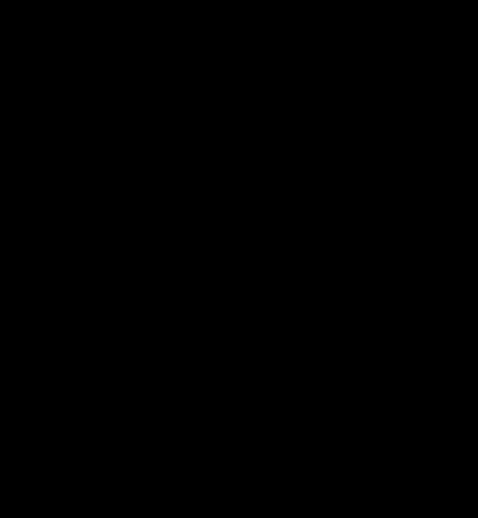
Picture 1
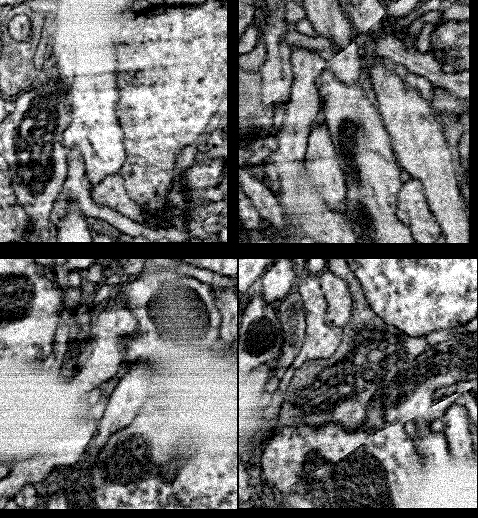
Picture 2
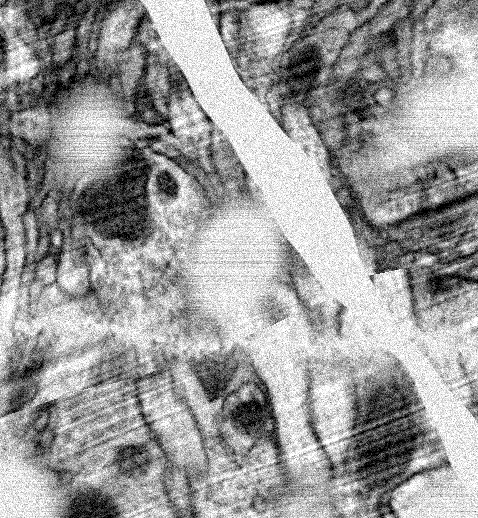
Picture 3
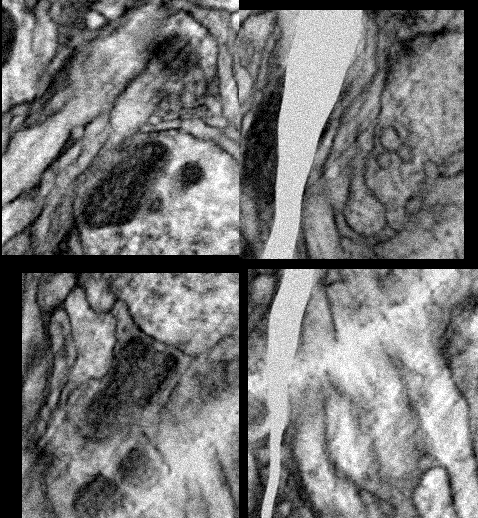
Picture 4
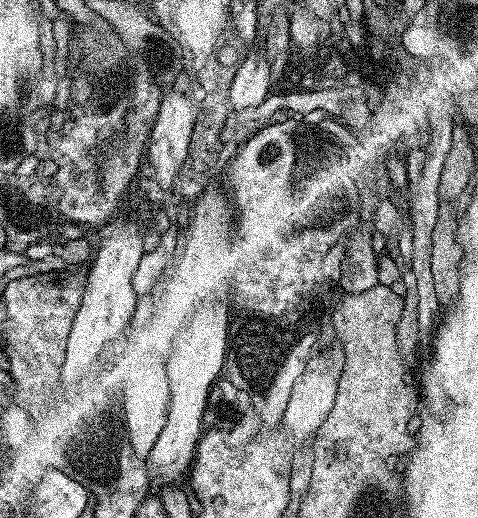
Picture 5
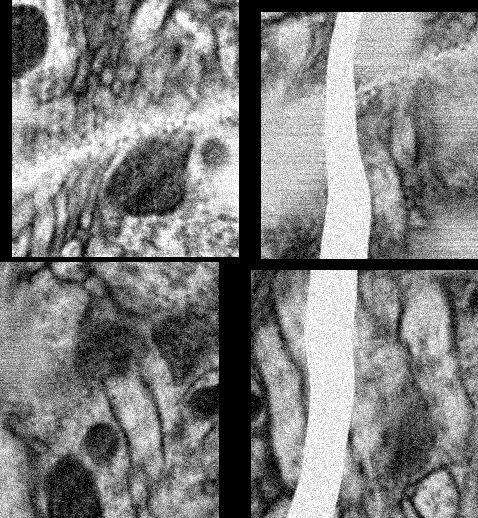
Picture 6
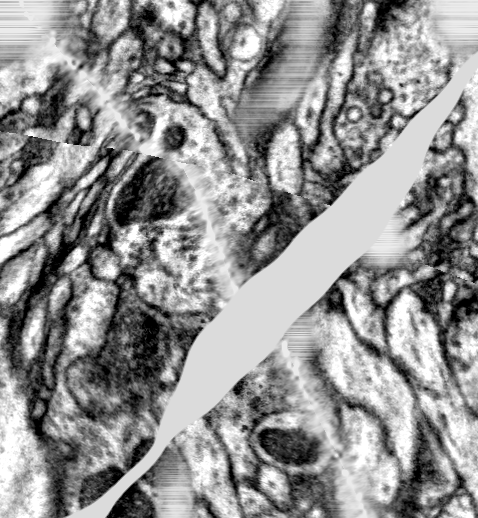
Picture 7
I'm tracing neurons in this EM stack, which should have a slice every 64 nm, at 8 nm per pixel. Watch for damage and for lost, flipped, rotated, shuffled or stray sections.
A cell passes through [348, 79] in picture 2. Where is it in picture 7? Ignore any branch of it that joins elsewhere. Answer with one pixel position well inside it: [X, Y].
[368, 320]

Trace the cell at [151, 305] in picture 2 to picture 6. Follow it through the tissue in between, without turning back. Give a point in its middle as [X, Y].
[192, 32]

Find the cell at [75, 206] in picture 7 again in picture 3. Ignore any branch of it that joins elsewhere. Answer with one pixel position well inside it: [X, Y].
[33, 234]

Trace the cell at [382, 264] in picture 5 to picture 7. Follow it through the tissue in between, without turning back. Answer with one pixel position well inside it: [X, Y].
[69, 263]

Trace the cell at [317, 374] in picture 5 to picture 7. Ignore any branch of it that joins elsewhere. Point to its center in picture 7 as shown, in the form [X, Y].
[210, 480]

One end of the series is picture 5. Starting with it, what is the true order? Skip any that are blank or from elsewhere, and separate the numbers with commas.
5, 3, 6, 7, 4, 2

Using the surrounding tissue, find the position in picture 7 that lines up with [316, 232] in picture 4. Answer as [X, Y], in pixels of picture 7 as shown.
[282, 176]

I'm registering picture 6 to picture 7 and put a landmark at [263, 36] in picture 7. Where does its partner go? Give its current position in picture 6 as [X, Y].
[293, 80]

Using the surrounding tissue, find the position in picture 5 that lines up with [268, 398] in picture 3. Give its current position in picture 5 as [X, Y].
[207, 396]

